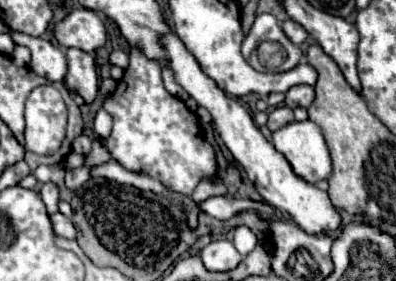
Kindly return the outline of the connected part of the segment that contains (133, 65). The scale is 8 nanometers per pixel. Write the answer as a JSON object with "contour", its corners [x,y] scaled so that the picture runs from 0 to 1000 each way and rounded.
{"contour":[[[348,167],[328,174],[328,238],[313,253],[308,288],[298,288],[293,324],[263,359],[268,395],[283,409],[288,445],[283,445],[283,480],[263,502],[263,523],[273,530],[278,559],[298,573],[308,594],[338,616],[364,616],[384,637],[399,637],[419,673],[434,687],[455,687],[480,701],[490,665],[515,637],[535,630],[545,616],[545,566],[540,566],[540,530],[515,488],[505,480],[505,445],[500,416],[455,359],[449,345],[429,338],[409,295],[404,267],[409,231],[389,210],[374,210]]]}

